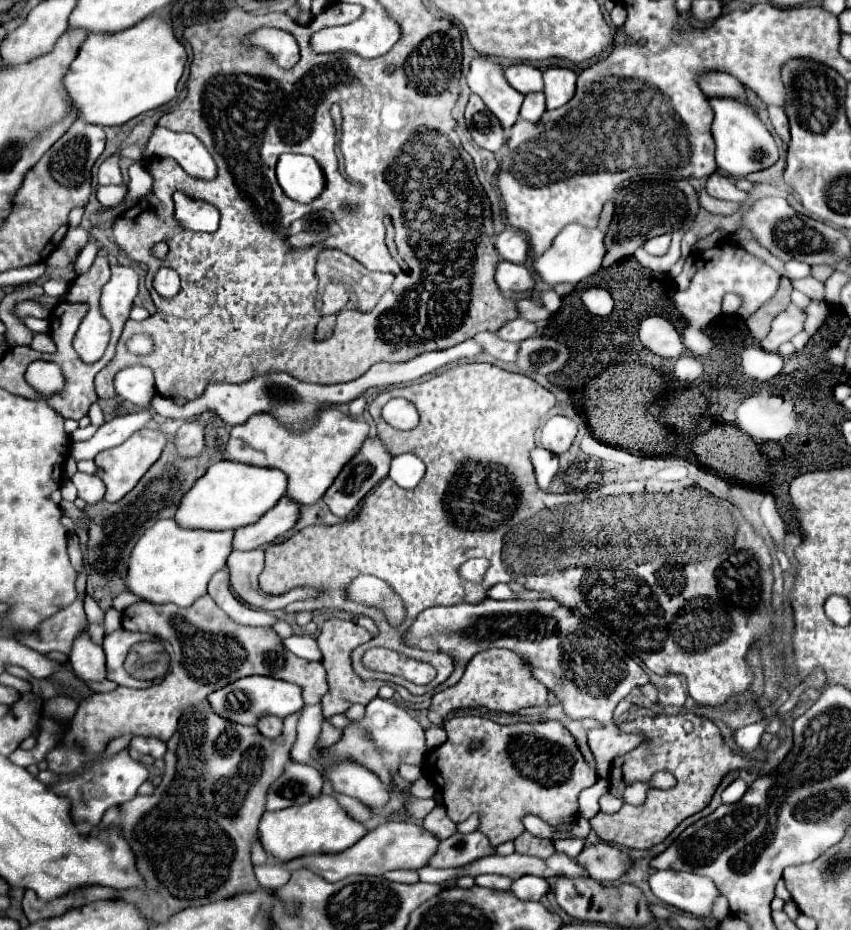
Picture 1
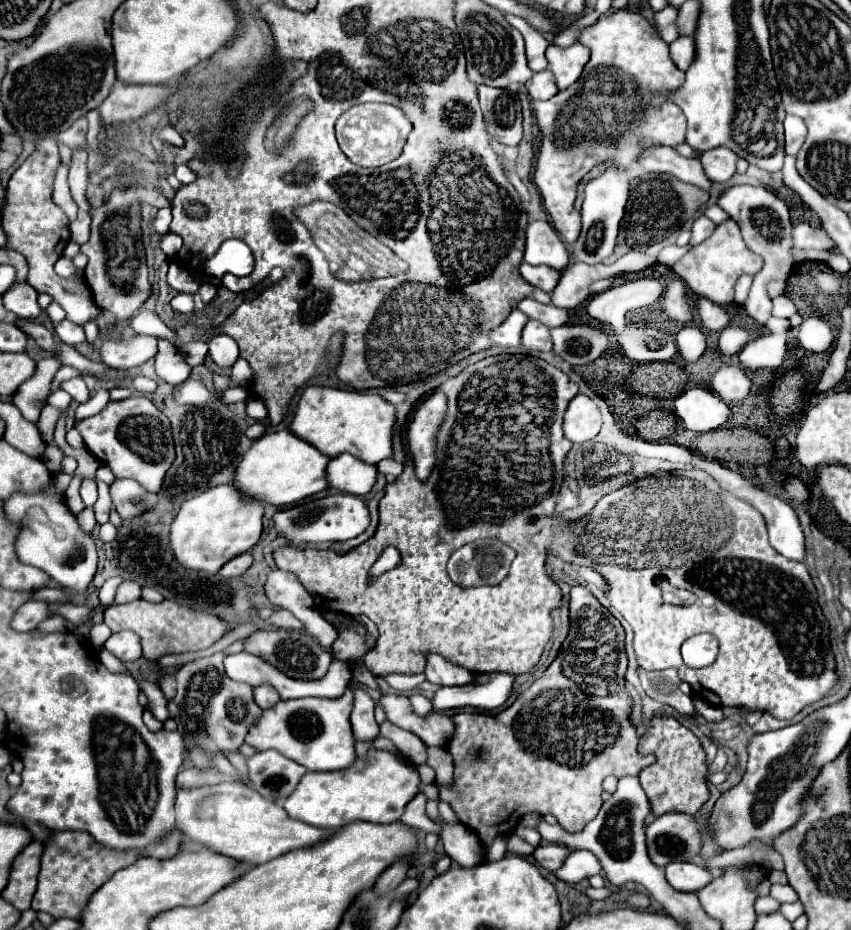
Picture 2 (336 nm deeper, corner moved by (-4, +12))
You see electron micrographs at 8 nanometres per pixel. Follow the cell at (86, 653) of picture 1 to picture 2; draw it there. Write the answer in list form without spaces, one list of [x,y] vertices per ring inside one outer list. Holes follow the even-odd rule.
[[[57,473],[51,481],[51,487],[45,493],[23,495],[15,493],[5,503],[5,513],[11,521],[15,521],[21,529],[17,537],[17,557],[33,567],[39,567],[51,575],[61,587],[73,591],[75,595],[83,595],[93,581],[97,569],[97,551],[91,535],[85,535],[75,515],[69,511],[65,503],[65,489],[71,483],[71,475]]]

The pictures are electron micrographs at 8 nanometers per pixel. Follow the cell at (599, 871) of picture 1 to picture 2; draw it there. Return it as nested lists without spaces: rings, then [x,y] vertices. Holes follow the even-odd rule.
[[[665,813],[647,827],[649,857],[657,867],[673,861],[689,861],[701,849],[701,837],[693,817]]]

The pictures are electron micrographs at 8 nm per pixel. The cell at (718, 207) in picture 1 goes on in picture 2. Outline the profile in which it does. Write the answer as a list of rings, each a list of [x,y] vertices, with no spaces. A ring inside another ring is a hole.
[[[651,147],[641,155],[639,163],[647,173],[669,173],[685,183],[697,185],[703,191],[711,189],[711,181],[703,173],[701,161],[683,157],[671,147]]]

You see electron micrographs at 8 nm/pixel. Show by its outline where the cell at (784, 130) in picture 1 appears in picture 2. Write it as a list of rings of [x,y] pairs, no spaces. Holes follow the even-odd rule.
[[[787,115],[785,117],[785,153],[787,155],[797,155],[805,137],[807,137],[805,123],[795,115]]]

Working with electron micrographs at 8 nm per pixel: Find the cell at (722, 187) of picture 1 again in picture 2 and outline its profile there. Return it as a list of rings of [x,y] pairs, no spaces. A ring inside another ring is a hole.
[[[717,147],[701,155],[705,175],[715,183],[727,183],[735,175],[735,161],[737,155],[725,147]]]

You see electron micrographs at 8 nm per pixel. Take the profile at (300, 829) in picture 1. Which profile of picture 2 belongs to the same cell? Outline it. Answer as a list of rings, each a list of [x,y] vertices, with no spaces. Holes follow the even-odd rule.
[[[371,749],[365,759],[357,759],[355,767],[347,767],[335,773],[307,773],[299,781],[297,789],[283,801],[283,809],[291,819],[309,823],[313,827],[341,829],[353,821],[369,823],[395,823],[399,821],[405,805],[419,791],[419,775],[403,759],[389,751]]]

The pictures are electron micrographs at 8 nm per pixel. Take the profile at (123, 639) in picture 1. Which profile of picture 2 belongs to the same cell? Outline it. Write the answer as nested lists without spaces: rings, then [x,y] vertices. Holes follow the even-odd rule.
[[[121,631],[121,633],[113,633],[107,643],[105,643],[105,649],[111,651],[117,659],[121,661],[137,661],[141,659],[143,655],[143,649],[141,649],[141,637],[137,633],[131,633],[131,631]]]

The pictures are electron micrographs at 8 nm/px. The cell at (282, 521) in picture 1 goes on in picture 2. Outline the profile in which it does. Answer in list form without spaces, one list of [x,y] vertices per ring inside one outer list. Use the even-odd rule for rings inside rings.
[[[343,453],[337,459],[329,461],[325,475],[329,489],[337,489],[341,493],[351,493],[351,495],[365,495],[375,485],[377,467],[367,465],[359,459],[353,459],[353,455]]]

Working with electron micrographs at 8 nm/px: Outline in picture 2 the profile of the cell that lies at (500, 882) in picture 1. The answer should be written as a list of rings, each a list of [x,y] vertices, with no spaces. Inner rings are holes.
[[[549,843],[549,845],[539,845],[539,847],[535,849],[533,857],[535,857],[535,861],[537,861],[541,867],[545,867],[547,871],[555,871],[555,869],[561,867],[565,855],[569,855],[571,851],[573,851],[573,849],[569,849],[569,847],[561,847],[561,845]]]

